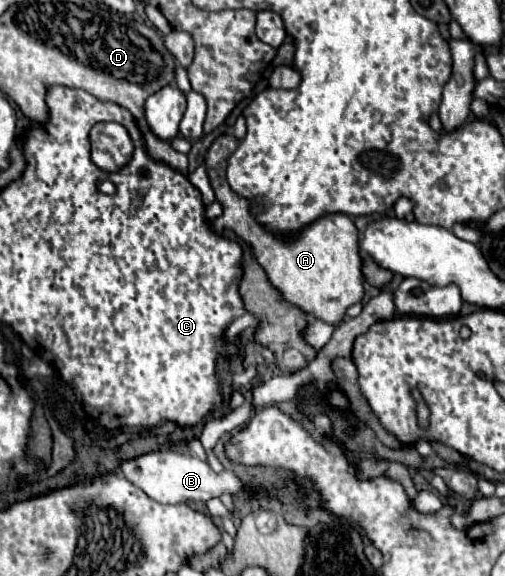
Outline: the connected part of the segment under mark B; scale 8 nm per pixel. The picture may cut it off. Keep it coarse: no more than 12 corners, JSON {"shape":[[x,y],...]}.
{"shape":[[159,450],[121,464],[161,504],[247,492],[231,470]]}

